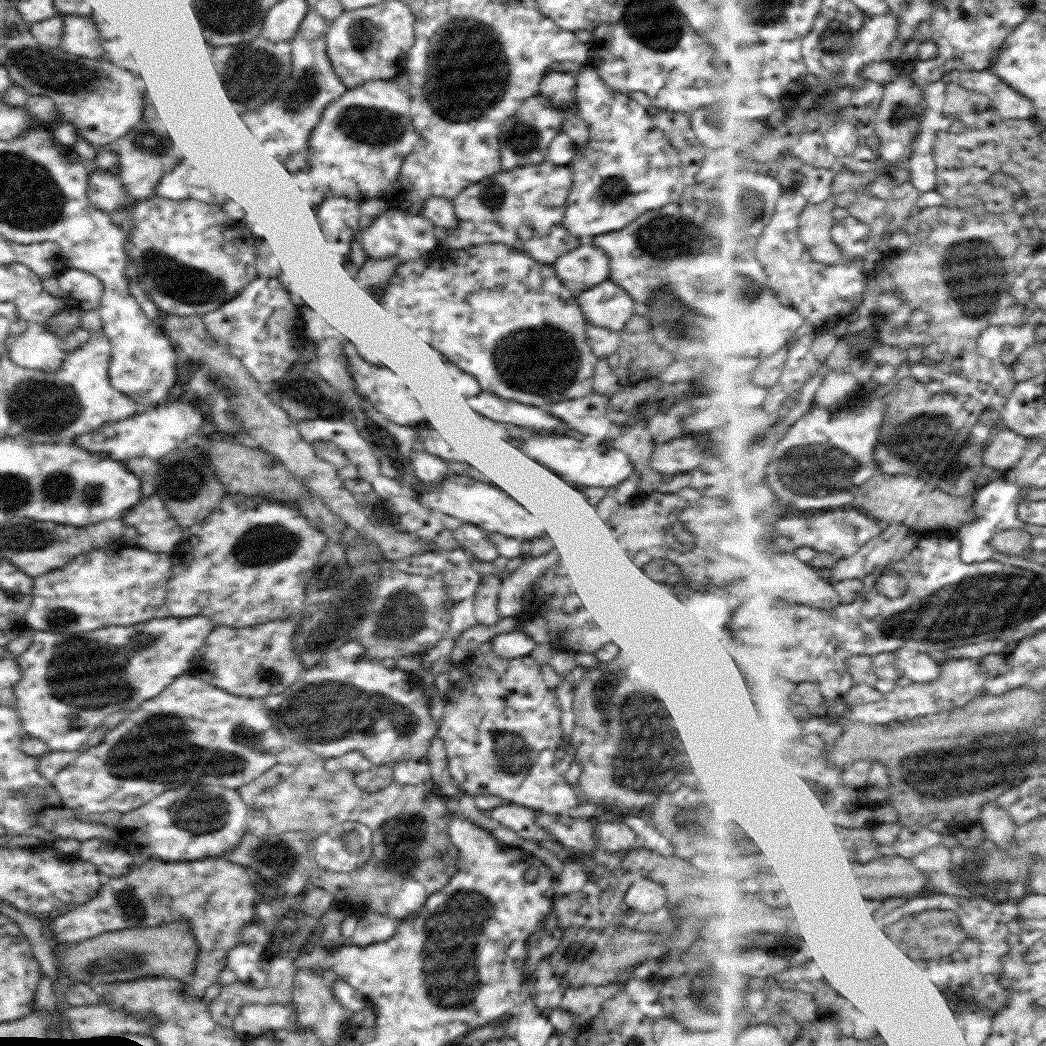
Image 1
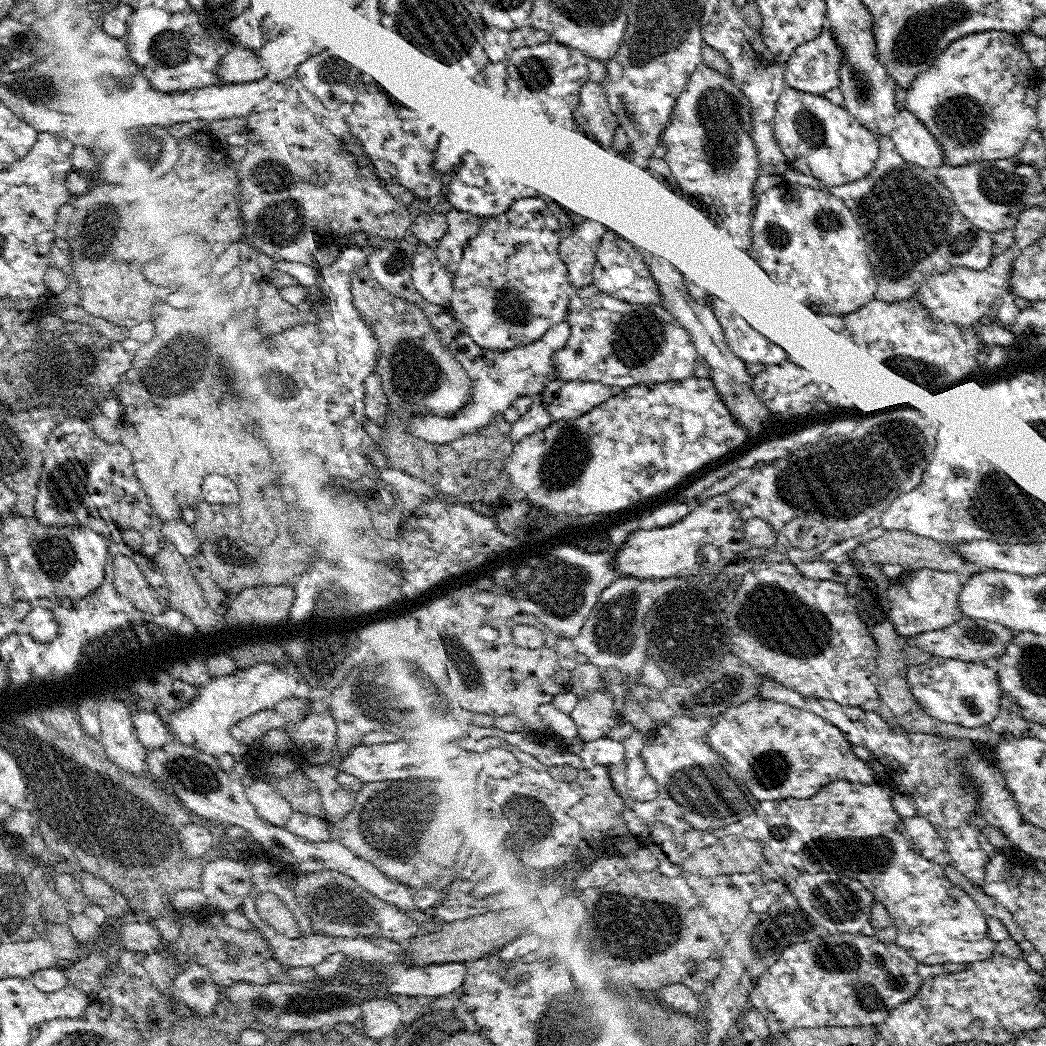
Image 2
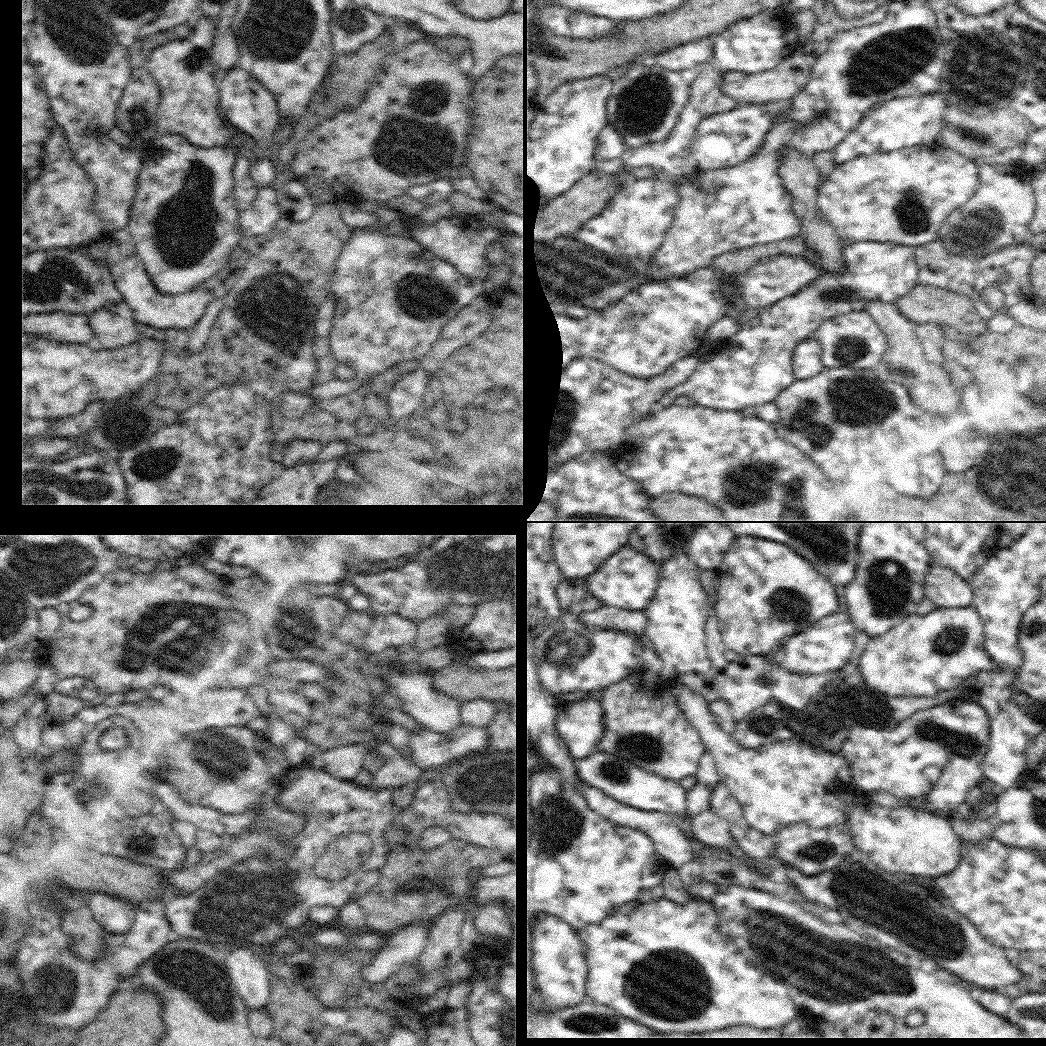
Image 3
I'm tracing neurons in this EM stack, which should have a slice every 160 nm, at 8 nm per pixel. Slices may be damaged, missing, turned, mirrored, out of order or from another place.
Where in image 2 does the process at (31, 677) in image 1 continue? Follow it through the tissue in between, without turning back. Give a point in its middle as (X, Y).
(927, 767)

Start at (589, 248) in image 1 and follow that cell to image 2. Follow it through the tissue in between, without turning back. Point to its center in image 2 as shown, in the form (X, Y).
(566, 400)

